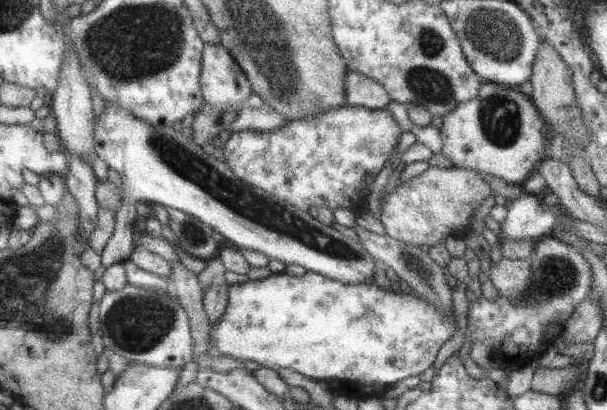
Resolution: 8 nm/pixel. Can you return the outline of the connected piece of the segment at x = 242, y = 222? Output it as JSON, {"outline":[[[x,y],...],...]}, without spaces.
{"outline":[[[104,102],[104,109],[101,112],[100,116],[93,116],[93,151],[96,157],[104,160],[106,165],[110,169],[116,170],[121,179],[121,204],[120,207],[115,212],[115,222],[113,226],[113,232],[106,242],[106,245],[99,252],[101,257],[101,267],[108,267],[112,264],[123,263],[128,260],[131,249],[136,244],[136,232],[134,222],[137,219],[135,214],[135,206],[137,202],[145,202],[150,205],[154,203],[163,205],[166,209],[178,209],[182,213],[192,215],[197,220],[200,220],[202,223],[209,225],[210,228],[216,230],[216,233],[220,233],[226,241],[230,241],[238,249],[252,249],[256,250],[258,253],[263,253],[269,260],[277,259],[282,261],[282,263],[294,263],[294,265],[300,265],[304,267],[306,271],[312,271],[327,277],[328,279],[333,279],[334,281],[342,281],[345,284],[349,283],[350,285],[356,285],[358,283],[373,283],[374,282],[374,267],[377,265],[375,259],[361,246],[361,244],[355,240],[345,237],[342,233],[339,233],[335,228],[332,228],[331,225],[324,225],[318,222],[316,219],[312,218],[307,211],[295,208],[293,205],[286,203],[286,201],[281,200],[279,197],[273,196],[271,193],[265,192],[263,189],[257,188],[256,186],[246,184],[245,181],[238,179],[238,176],[222,161],[206,154],[202,151],[201,146],[197,146],[190,138],[185,137],[181,132],[176,132],[171,126],[166,125],[150,125],[149,123],[144,123],[135,117],[132,117],[131,113],[128,113],[126,110],[122,110],[120,106],[116,104],[106,104]]]}

